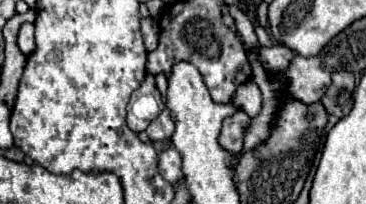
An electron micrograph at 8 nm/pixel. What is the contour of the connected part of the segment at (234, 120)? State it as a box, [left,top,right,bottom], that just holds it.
[219,110,251,154]

